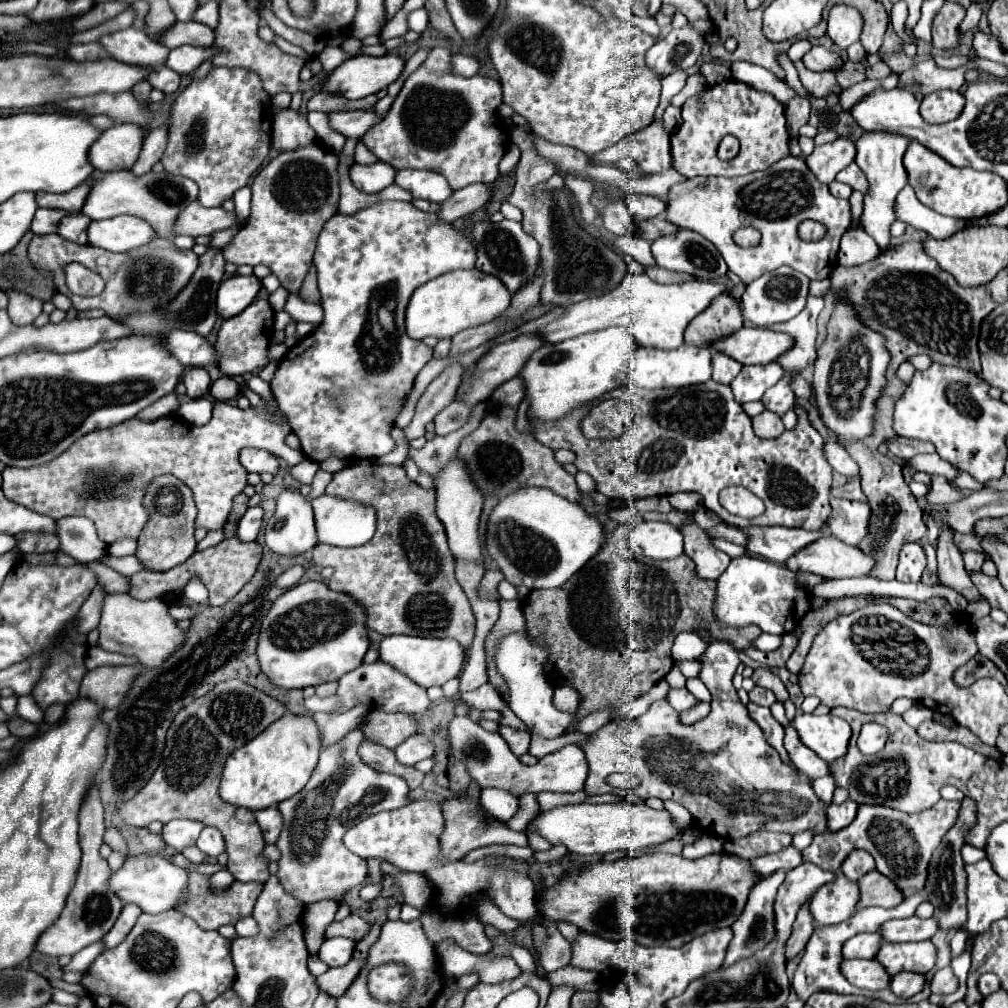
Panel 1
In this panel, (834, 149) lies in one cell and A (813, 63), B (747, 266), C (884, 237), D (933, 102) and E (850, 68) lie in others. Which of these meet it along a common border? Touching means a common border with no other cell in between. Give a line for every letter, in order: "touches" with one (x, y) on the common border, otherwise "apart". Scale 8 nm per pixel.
A: apart
B: touches (812, 173)
C: touches (855, 151)
D: apart
E: apart

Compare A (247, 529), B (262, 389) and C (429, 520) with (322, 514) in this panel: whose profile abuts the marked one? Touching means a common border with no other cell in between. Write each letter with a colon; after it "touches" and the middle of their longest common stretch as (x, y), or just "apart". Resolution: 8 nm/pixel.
A: apart
B: apart
C: touches (360, 503)

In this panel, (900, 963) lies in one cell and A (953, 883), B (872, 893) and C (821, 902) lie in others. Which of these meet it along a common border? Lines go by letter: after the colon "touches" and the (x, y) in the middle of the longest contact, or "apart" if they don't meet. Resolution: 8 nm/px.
A: apart
B: apart
C: apart

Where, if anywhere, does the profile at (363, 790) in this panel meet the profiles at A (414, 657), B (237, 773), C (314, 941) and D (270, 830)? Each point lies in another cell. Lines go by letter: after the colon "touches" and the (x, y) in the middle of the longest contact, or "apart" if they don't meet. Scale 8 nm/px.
A: apart
B: touches (307, 781)
C: touches (322, 900)
D: touches (282, 823)

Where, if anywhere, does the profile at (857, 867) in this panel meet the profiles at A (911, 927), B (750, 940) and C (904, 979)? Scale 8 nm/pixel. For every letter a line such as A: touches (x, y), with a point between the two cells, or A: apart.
A: apart
B: apart
C: apart

